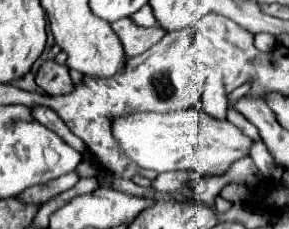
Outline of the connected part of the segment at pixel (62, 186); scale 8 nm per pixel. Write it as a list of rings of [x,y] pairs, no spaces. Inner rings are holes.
[[[70,172],[70,174],[64,174],[56,180],[52,180],[52,182],[46,182],[46,184],[40,184],[40,186],[30,186],[22,194],[18,194],[16,200],[24,202],[24,204],[42,204],[48,198],[52,198],[52,196],[64,192],[64,190],[70,190],[76,182],[78,182],[78,174]]]

